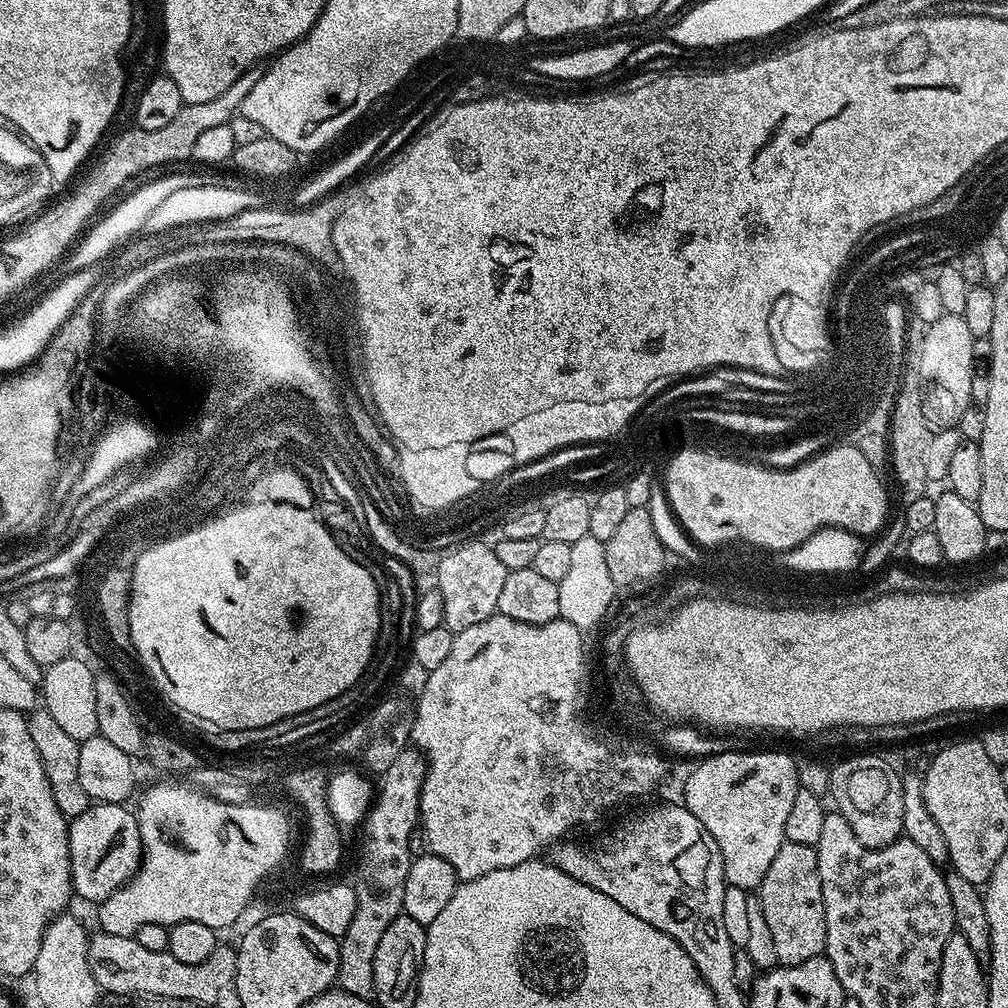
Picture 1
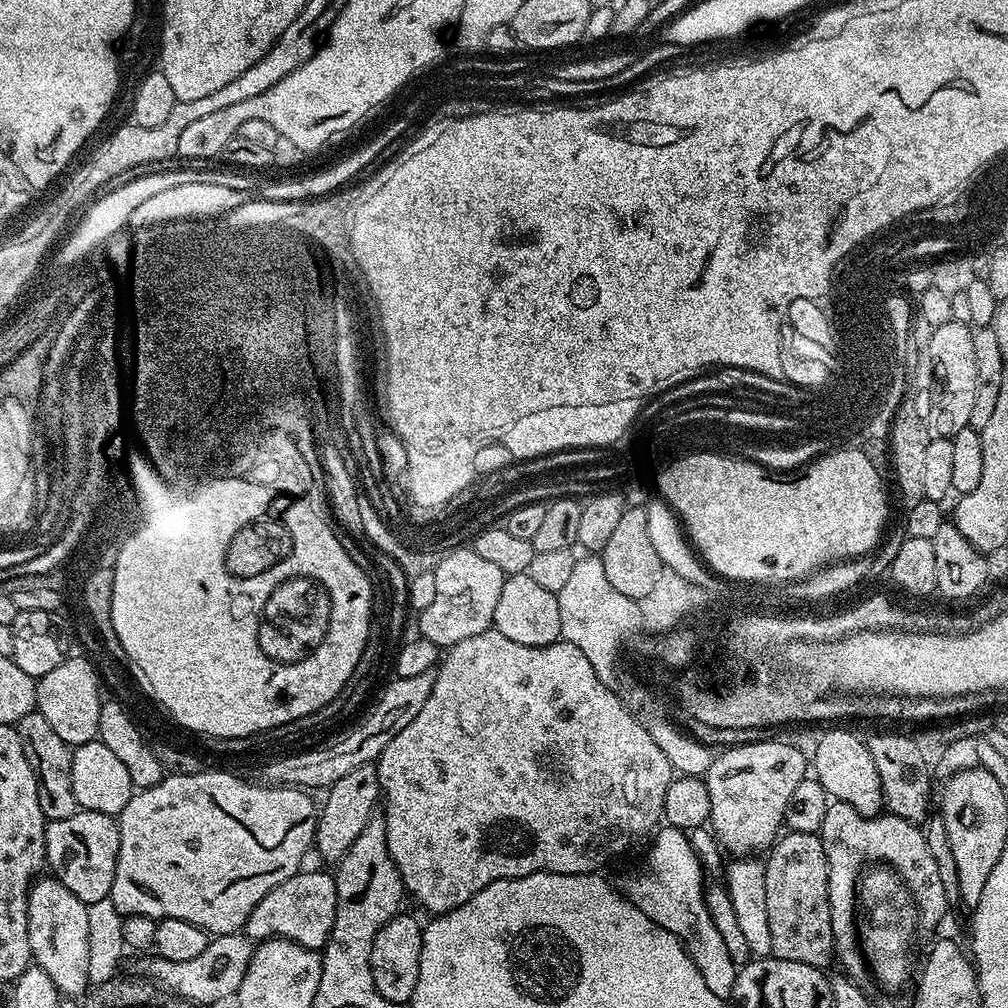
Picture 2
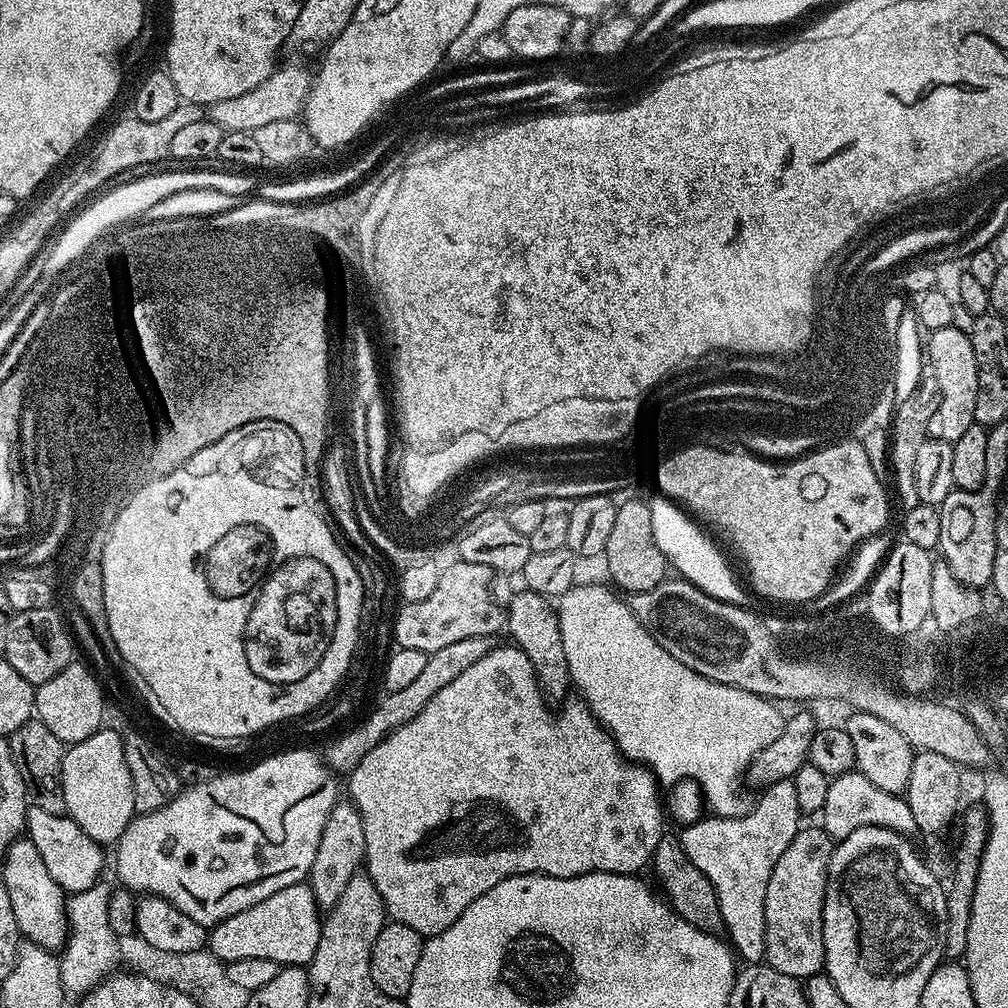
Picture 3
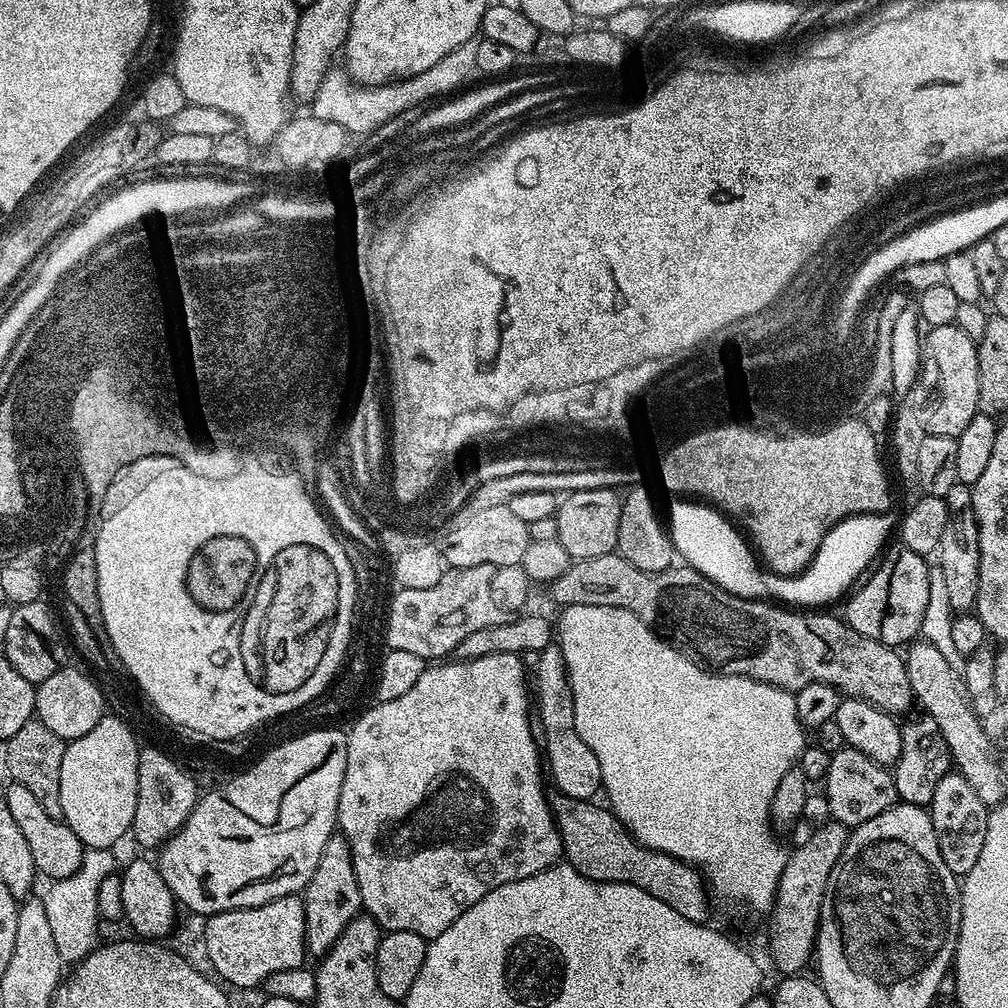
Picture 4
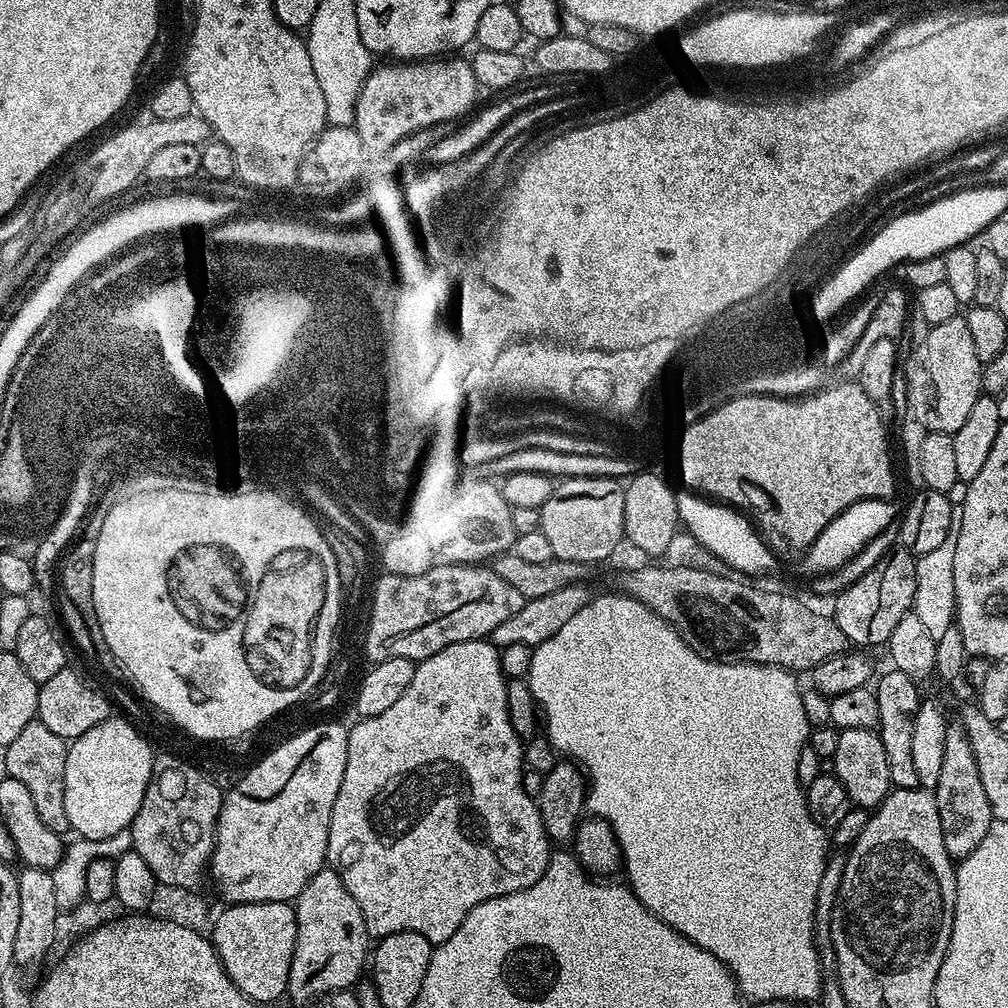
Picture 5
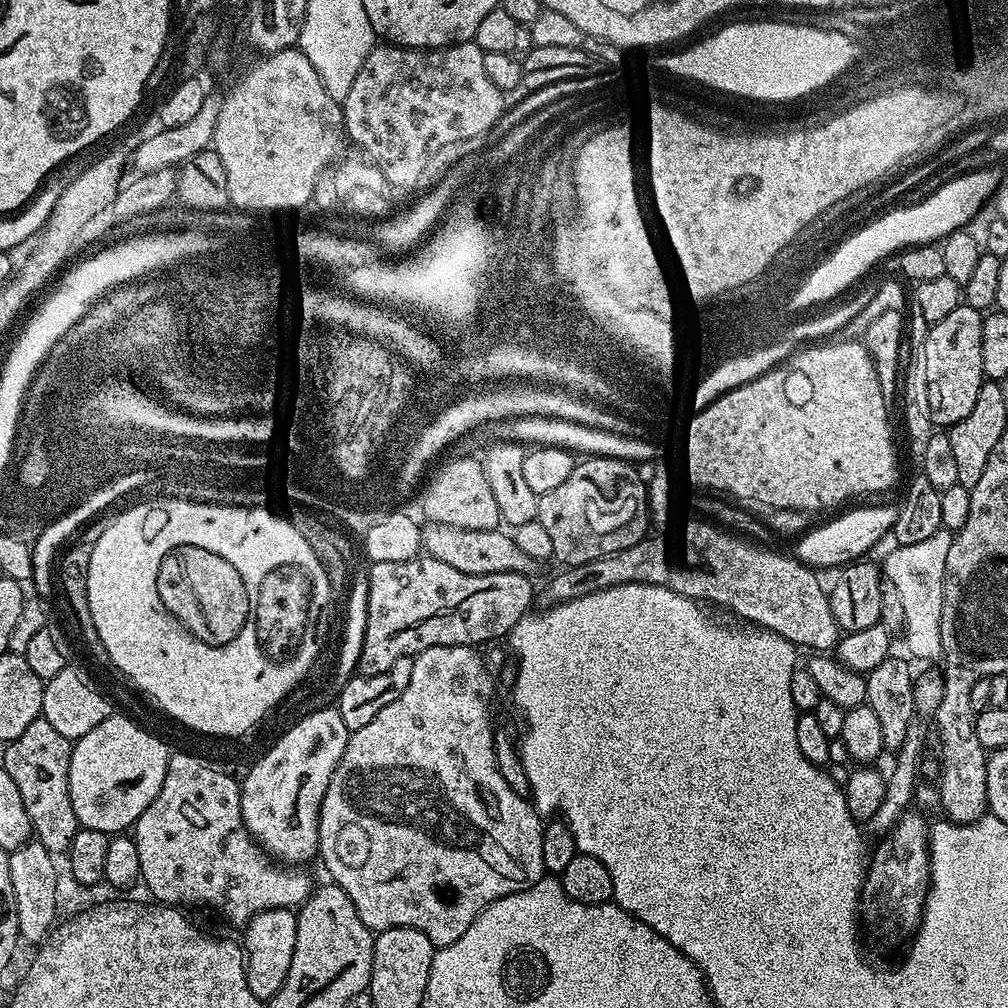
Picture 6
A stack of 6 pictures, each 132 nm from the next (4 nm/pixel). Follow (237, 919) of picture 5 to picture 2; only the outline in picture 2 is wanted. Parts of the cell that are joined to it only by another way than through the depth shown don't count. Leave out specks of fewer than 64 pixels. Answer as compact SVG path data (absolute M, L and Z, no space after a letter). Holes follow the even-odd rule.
M331 871L295 872L286 882L274 886L258 906L250 914L244 924L243 931L253 942L261 940L289 940L298 942L298 946L323 949L330 938L330 930L334 930L334 914L338 906L338 890L336 877Z

